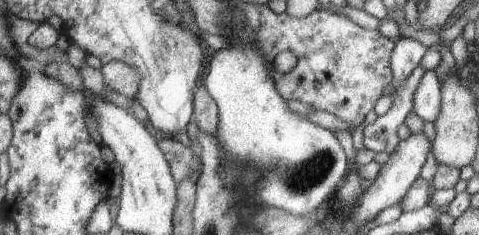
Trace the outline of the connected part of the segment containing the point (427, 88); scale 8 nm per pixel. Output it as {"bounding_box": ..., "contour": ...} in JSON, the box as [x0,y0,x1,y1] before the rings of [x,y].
{"bounding_box":[414,71,442,123],"contour":[[[425,71],[414,94],[414,112],[423,120],[434,123],[441,114],[442,82],[437,71]]]}

